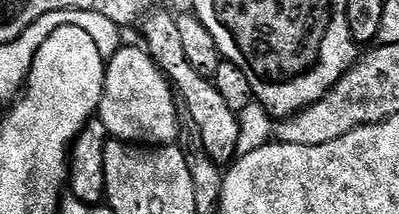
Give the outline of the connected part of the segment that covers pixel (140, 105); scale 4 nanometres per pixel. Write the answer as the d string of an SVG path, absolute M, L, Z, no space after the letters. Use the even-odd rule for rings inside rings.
M121 47L106 61L98 120L106 123L109 138L141 147L170 145L180 133L179 116L178 103L168 79L143 48Z

